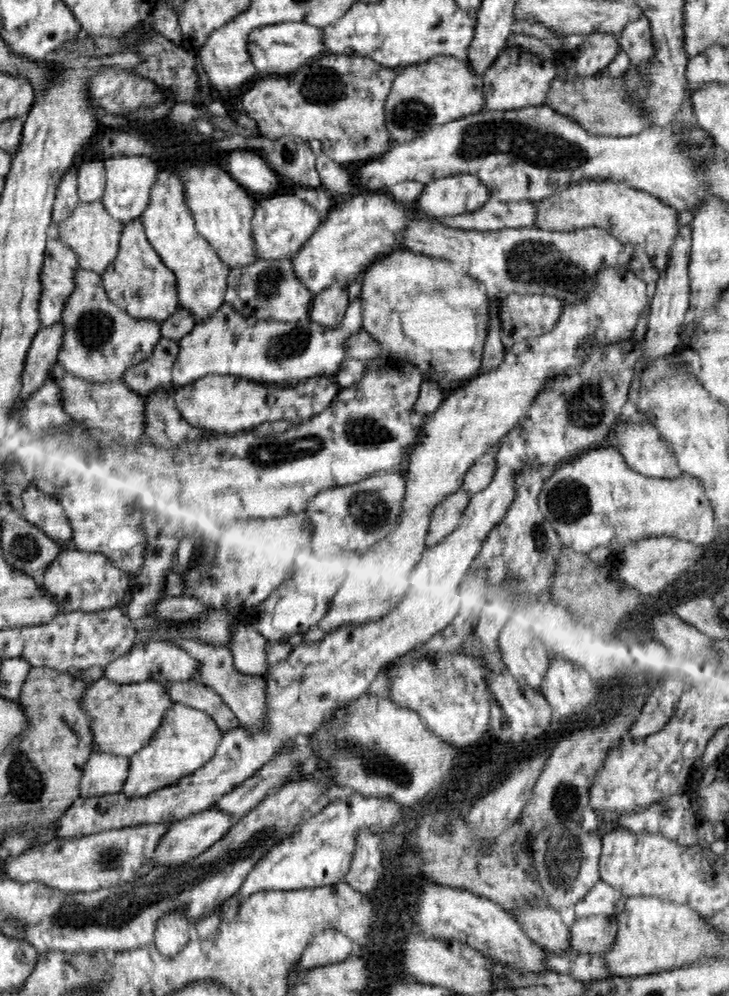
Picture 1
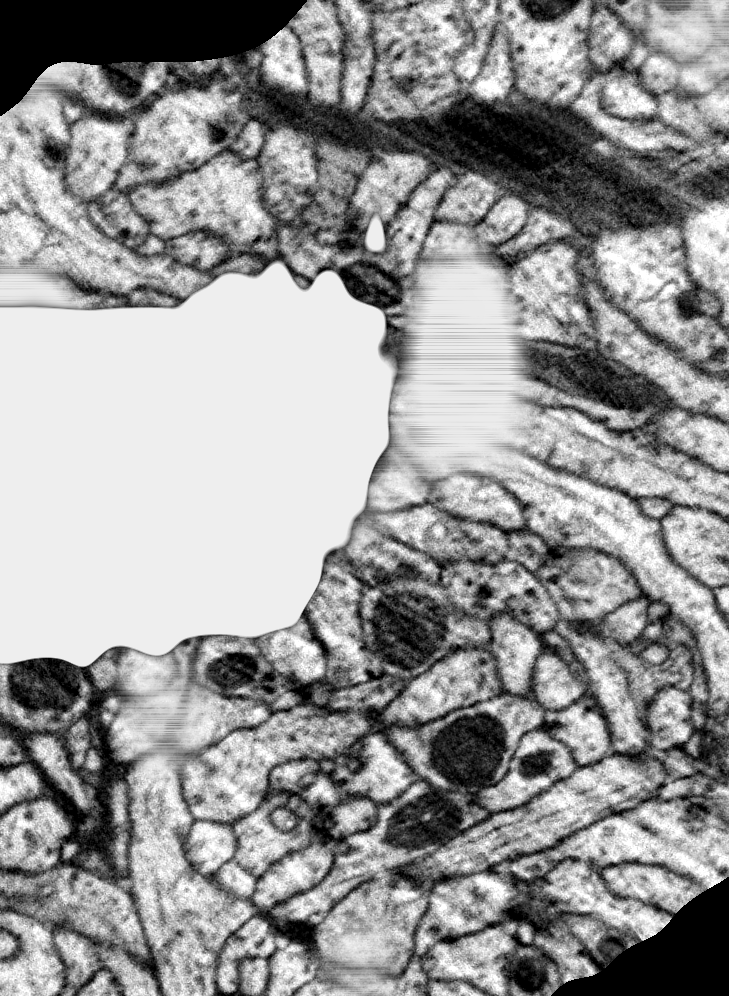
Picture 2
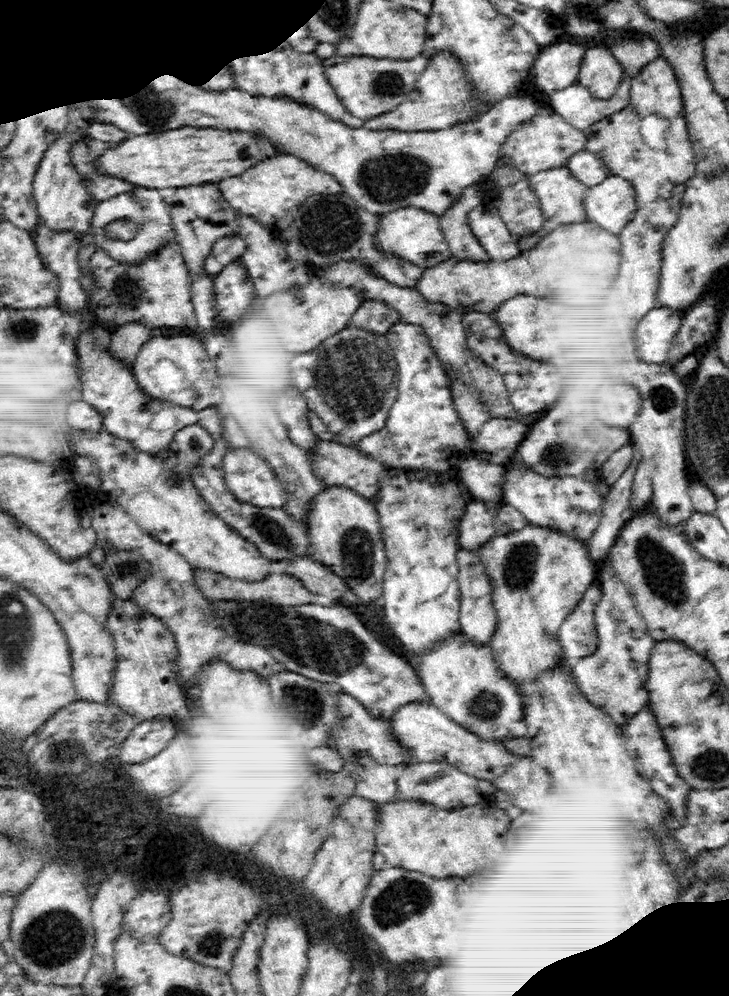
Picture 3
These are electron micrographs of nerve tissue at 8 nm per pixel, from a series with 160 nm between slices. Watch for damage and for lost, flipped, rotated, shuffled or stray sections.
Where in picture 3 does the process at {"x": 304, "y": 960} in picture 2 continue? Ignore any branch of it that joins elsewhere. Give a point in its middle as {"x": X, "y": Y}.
{"x": 558, "y": 64}

